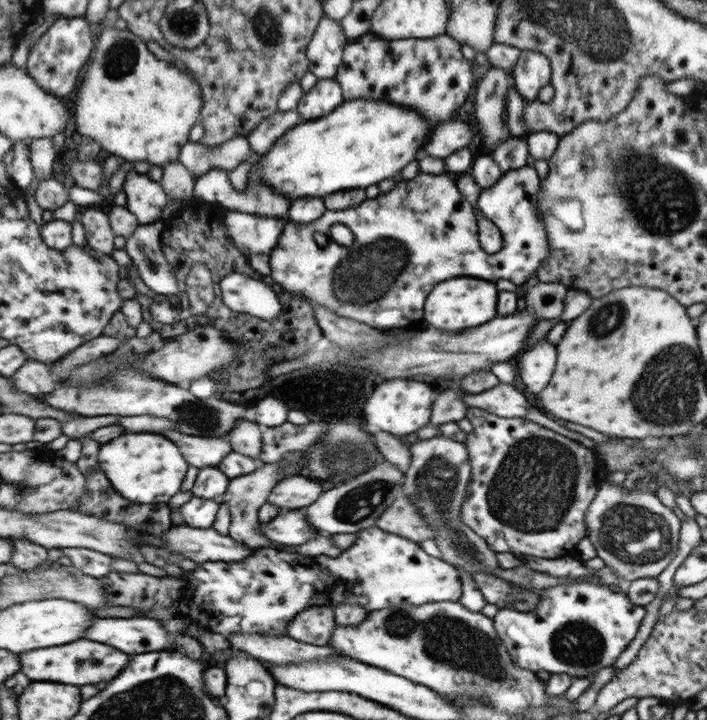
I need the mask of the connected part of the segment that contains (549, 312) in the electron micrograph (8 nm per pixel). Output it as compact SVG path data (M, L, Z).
M540 282L527 290L523 306L539 320L556 320L564 310L564 298L570 288L558 282Z

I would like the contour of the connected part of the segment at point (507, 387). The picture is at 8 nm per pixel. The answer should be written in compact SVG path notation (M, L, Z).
M498 384L492 390L486 390L482 394L470 394L464 390L460 394L468 406L484 408L484 410L504 418L526 419L528 408L534 407L524 398L524 394L520 394L512 384Z

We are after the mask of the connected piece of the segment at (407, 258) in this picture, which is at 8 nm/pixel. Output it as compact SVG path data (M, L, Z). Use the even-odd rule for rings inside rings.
M528 165L505 172L492 188L483 189L477 204L471 204L460 192L458 181L447 174L420 172L410 180L395 183L395 187L387 193L380 192L375 198L367 198L357 207L341 211L325 210L323 216L316 220L320 224L298 224L290 220L279 246L270 255L271 276L286 290L306 298L311 305L325 306L338 316L358 320L372 328L378 326L380 330L404 328L422 320L422 306L428 292L446 278L476 276L492 282L509 280L521 286L532 274L537 275L536 271L551 254L547 230L540 218L539 191L540 176L534 167ZM479 216L488 217L499 228L503 240L500 252L488 254L481 247L477 237ZM334 224L344 224L352 231L350 246L338 245L332 239L330 228Z

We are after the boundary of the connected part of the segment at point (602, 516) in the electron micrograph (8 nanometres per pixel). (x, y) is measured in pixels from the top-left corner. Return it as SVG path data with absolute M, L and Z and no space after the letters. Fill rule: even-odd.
M604 475L599 492L587 510L586 524L587 538L594 545L597 557L624 581L658 577L680 550L681 521L672 509L664 506L654 493L612 486Z

